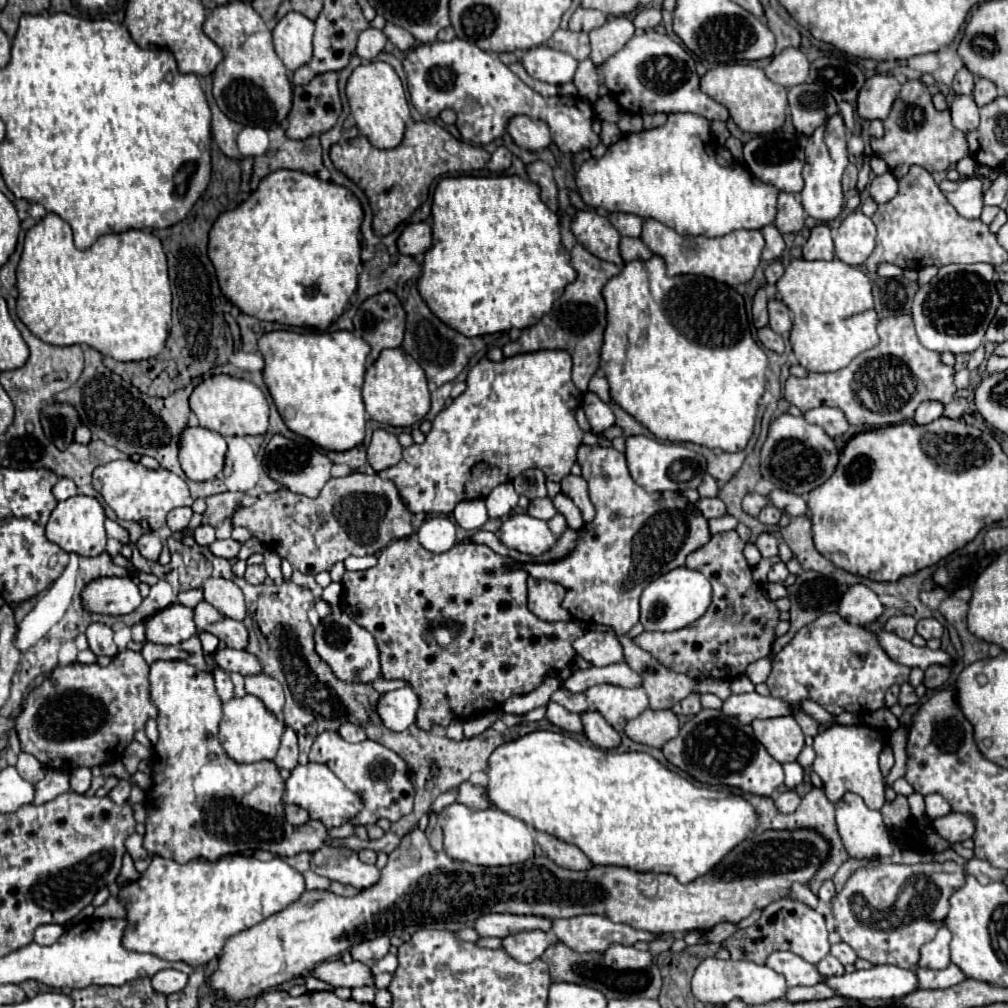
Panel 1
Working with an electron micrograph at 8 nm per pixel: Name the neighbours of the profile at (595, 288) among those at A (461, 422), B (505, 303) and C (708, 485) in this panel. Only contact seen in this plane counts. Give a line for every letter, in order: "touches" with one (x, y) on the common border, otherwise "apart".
A: touches (554, 349)
B: touches (561, 295)
C: apart

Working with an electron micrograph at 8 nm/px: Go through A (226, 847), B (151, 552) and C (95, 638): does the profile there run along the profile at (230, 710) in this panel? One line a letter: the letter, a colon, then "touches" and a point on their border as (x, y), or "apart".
A: touches (225, 750)
B: apart
C: apart

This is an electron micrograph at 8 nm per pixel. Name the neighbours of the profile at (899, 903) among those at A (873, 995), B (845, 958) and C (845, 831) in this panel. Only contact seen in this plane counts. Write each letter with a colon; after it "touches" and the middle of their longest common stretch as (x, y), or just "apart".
A: touches (894, 965)
B: touches (851, 948)
C: touches (880, 858)

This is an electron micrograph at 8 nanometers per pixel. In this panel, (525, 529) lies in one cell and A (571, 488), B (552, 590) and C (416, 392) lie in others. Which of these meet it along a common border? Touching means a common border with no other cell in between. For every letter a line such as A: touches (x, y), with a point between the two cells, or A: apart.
A: apart
B: apart
C: apart

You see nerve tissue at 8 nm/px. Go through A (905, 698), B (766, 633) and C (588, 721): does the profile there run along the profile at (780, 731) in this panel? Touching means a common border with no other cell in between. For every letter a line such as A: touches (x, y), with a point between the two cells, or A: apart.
A: apart
B: apart
C: apart

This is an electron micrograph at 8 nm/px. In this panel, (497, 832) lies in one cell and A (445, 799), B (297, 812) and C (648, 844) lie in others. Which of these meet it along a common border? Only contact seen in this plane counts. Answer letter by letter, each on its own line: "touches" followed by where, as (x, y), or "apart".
A: touches (445, 806)
B: apart
C: touches (511, 815)

